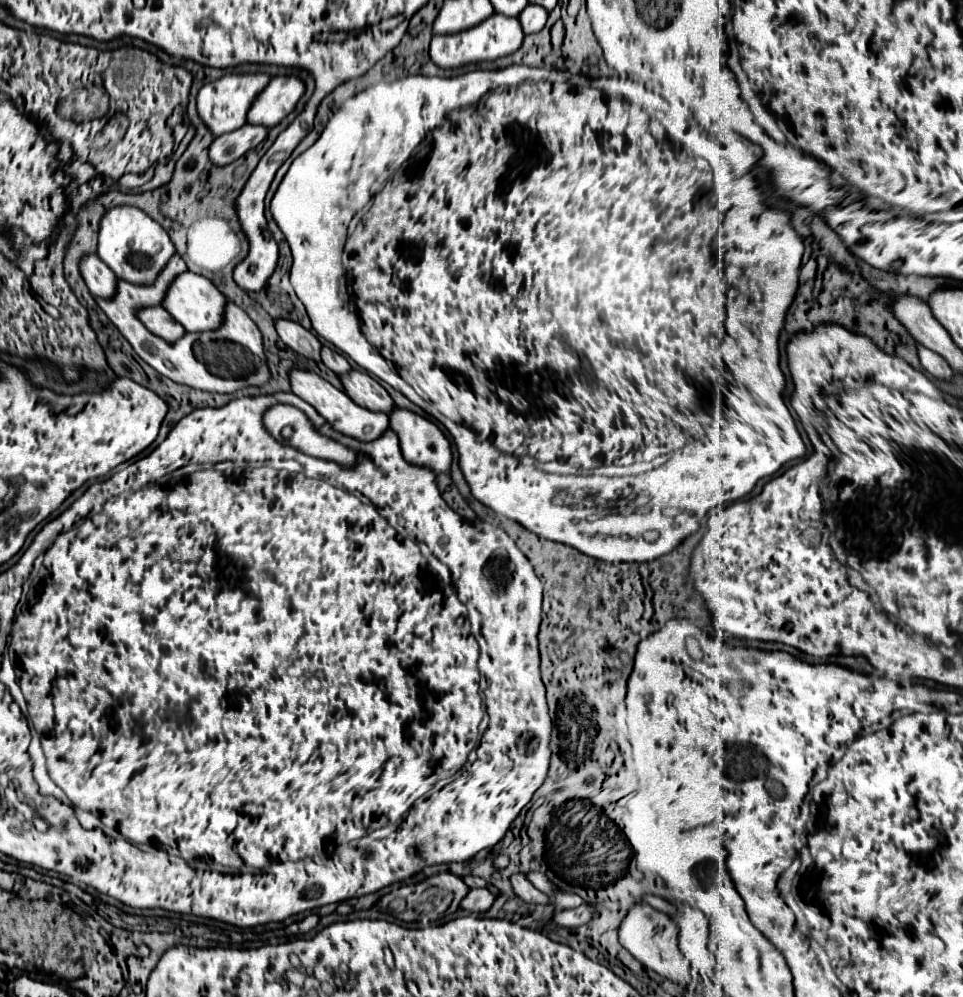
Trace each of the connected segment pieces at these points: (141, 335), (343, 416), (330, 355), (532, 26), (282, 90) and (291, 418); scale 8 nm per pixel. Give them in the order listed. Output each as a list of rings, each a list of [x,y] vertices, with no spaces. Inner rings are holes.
[[[174,259],[166,263],[162,269],[162,275],[152,285],[132,285],[124,279],[118,279],[118,291],[112,299],[94,297],[98,307],[110,317],[110,321],[116,325],[116,329],[126,337],[126,341],[132,345],[132,349],[160,375],[172,379],[174,383],[182,383],[200,391],[210,393],[234,393],[238,389],[250,387],[250,385],[264,385],[270,379],[270,371],[266,365],[264,349],[262,349],[262,335],[254,321],[246,315],[244,309],[240,309],[236,303],[226,303],[226,319],[222,321],[222,327],[218,331],[200,333],[200,335],[186,335],[184,339],[178,339],[174,343],[168,343],[160,339],[158,335],[150,333],[136,317],[138,307],[154,307],[158,305],[158,285],[170,285],[174,279]]]
[[[292,369],[290,371],[290,387],[292,387],[292,393],[296,393],[304,401],[308,401],[336,431],[340,431],[348,437],[354,437],[360,441],[374,441],[376,437],[380,437],[384,433],[384,429],[388,429],[388,415],[386,413],[362,409],[344,391],[336,389],[334,385],[330,385],[326,379],[322,379],[320,375],[316,375],[312,371]]]
[[[322,347],[320,357],[322,357],[322,363],[324,363],[328,369],[332,369],[336,375],[342,375],[342,373],[350,371],[350,363],[346,361],[346,357],[340,355],[338,351],[330,349],[330,347]]]
[[[528,5],[520,15],[518,15],[518,21],[522,23],[522,31],[526,35],[530,33],[538,33],[544,25],[546,25],[546,19],[548,19],[548,13],[544,7],[538,7],[538,5]]]
[[[272,77],[268,87],[264,87],[262,93],[258,93],[258,99],[254,99],[254,107],[250,107],[246,123],[272,129],[294,111],[302,93],[304,83],[298,77]]]
[[[274,405],[274,407],[266,409],[262,421],[264,421],[266,431],[268,431],[278,443],[290,445],[290,447],[298,449],[298,451],[304,453],[304,455],[310,455],[310,457],[316,457],[316,459],[324,459],[324,461],[334,461],[334,463],[338,463],[342,469],[350,469],[350,467],[354,467],[354,465],[358,463],[358,453],[356,453],[354,449],[344,447],[342,443],[338,443],[338,441],[334,441],[334,439],[330,439],[330,437],[318,433],[316,427],[310,423],[310,419],[308,419],[300,409],[296,409],[296,407],[292,407],[292,405]]]

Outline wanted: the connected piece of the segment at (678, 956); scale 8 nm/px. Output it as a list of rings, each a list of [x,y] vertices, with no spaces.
[[[632,903],[630,911],[626,913],[626,917],[620,923],[618,929],[618,941],[624,949],[628,949],[632,953],[632,957],[636,957],[642,965],[646,965],[648,969],[656,971],[662,977],[668,977],[672,981],[680,979],[682,971],[688,969],[690,965],[684,961],[680,949],[678,949],[678,931],[674,921],[666,915],[656,911],[654,907],[650,907],[648,903]]]

